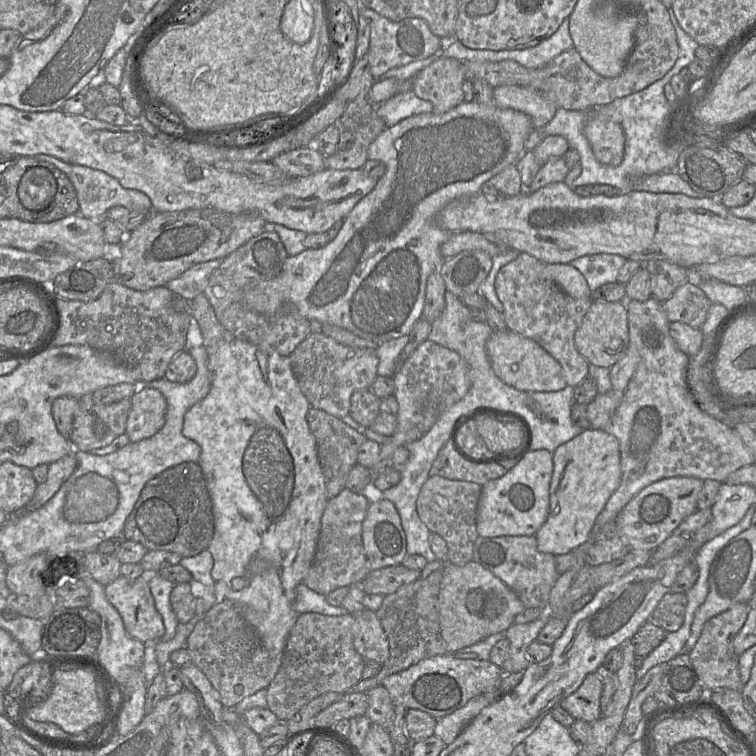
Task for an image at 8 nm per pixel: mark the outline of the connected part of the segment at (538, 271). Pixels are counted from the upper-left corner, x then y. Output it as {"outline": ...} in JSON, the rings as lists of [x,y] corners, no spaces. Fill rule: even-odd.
{"outline":[[[520,253],[517,259],[499,270],[495,279],[495,290],[504,306],[507,329],[534,340],[556,359],[563,369],[564,377],[569,386],[575,387],[589,376],[589,363],[577,351],[574,335],[593,301],[591,297],[577,299],[567,295],[552,278],[547,264],[528,253]]]}

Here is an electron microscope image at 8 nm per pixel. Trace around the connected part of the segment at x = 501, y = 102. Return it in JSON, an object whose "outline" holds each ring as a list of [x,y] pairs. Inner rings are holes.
{"outline":[[[516,85],[493,87],[494,103],[502,109],[513,109],[528,115],[534,130],[542,130],[552,120],[558,107],[539,92]]]}

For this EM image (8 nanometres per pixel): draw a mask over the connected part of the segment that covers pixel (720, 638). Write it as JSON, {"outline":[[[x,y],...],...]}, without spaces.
{"outline":[[[735,603],[727,610],[710,618],[704,624],[696,644],[688,651],[691,662],[706,691],[717,688],[742,689],[738,666],[739,656],[734,652],[733,639],[744,625],[748,611],[748,603]]]}

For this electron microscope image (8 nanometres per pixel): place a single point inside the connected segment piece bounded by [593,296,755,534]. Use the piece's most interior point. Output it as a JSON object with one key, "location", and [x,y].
{"location":[662,432]}

